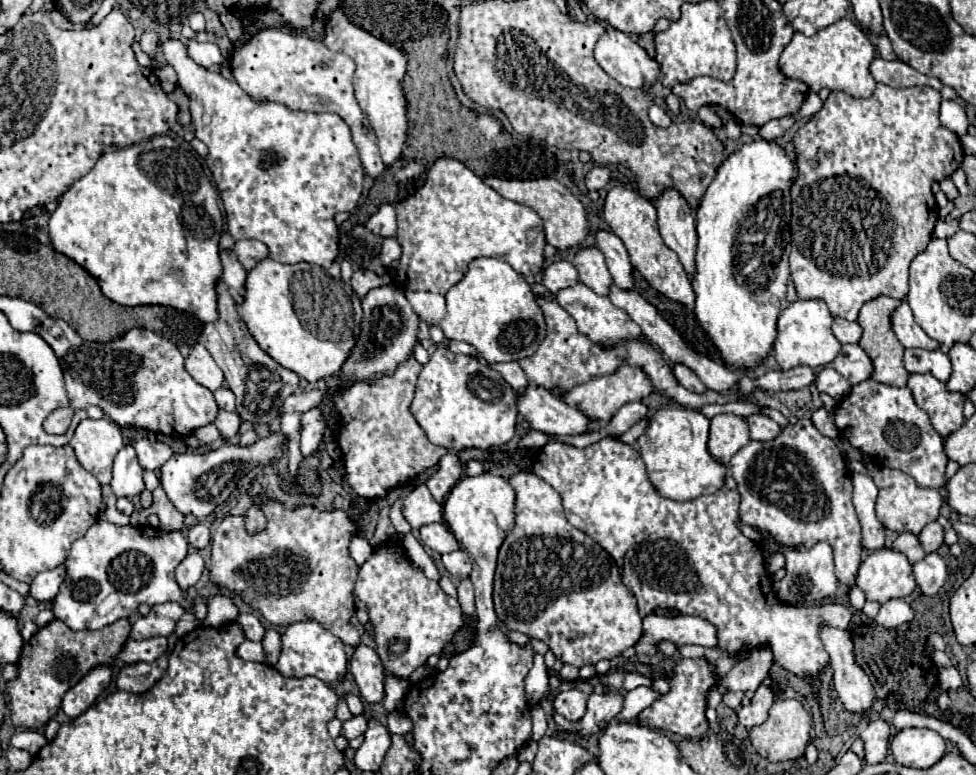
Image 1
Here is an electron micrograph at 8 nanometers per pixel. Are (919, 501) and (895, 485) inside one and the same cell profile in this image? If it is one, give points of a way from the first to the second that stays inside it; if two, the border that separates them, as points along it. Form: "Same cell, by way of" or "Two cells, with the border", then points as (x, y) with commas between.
Same cell, by way of (913, 507)

